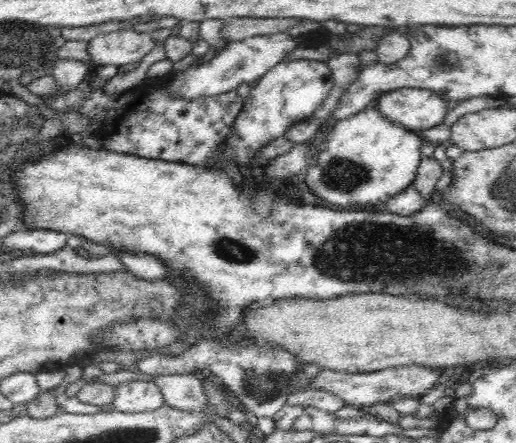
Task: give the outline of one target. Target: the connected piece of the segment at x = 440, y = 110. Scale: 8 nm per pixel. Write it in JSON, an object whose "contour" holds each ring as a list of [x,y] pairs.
{"contour":[[[412,87],[388,91],[373,105],[384,118],[417,133],[440,125],[448,113],[447,101],[436,91]]]}

